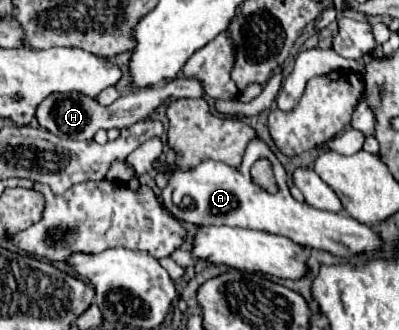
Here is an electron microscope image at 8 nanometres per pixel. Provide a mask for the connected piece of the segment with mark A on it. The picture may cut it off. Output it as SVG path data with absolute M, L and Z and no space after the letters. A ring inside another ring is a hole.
M259 138L249 142L243 164L237 168L227 166L223 162L215 162L215 160L205 160L189 172L181 172L173 166L173 176L167 188L161 192L161 200L165 208L177 220L197 224L197 226L225 226L227 224L227 226L263 230L269 234L287 236L301 246L315 248L315 250L327 250L343 258L353 258L357 254L375 254L383 250L383 238L371 226L365 226L363 222L349 218L349 214L325 212L305 202L297 202L287 188L287 174L281 162L271 152L271 148ZM261 158L267 158L273 166L275 182L279 188L277 194L269 194L265 188L255 184L251 178L251 166ZM173 194L175 196L183 194L183 198L191 200L191 206L177 206L177 202L173 200Z

